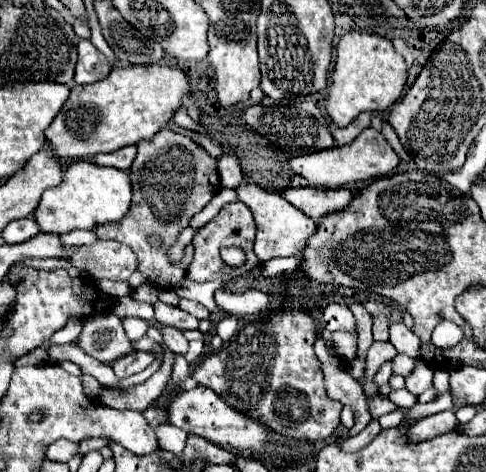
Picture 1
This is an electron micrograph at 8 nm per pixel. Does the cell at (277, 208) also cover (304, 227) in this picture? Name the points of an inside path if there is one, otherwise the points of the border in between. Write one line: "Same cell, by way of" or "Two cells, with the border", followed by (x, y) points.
Same cell, by way of (290, 216)

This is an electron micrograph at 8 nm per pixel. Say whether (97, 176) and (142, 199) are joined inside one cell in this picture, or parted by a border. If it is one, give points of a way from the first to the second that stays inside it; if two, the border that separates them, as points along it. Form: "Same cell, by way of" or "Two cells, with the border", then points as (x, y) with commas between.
Two cells, with the border (94, 231), (99, 225), (116, 223), (126, 217), (133, 196), (132, 181), (128, 171)

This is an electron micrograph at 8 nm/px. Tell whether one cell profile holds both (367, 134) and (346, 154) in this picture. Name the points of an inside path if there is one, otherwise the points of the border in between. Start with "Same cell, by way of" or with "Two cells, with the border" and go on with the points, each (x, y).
Same cell, by way of (357, 145)

